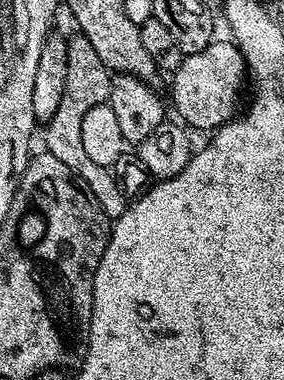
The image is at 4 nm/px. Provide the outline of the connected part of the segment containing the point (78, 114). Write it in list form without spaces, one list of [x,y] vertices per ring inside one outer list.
[[[83,35],[74,36],[75,38],[72,37],[69,40],[67,50],[67,78],[63,90],[63,102],[59,102],[59,110],[55,110],[55,114],[44,125],[43,148],[44,151],[59,158],[64,166],[69,167],[75,173],[76,178],[85,185],[88,193],[96,198],[104,212],[109,217],[116,218],[125,213],[127,198],[119,190],[112,171],[108,167],[93,162],[83,148],[83,120],[92,107],[108,101],[113,76],[109,67],[103,62],[103,58],[95,54],[95,46],[91,46],[91,42],[87,42],[87,38]]]

